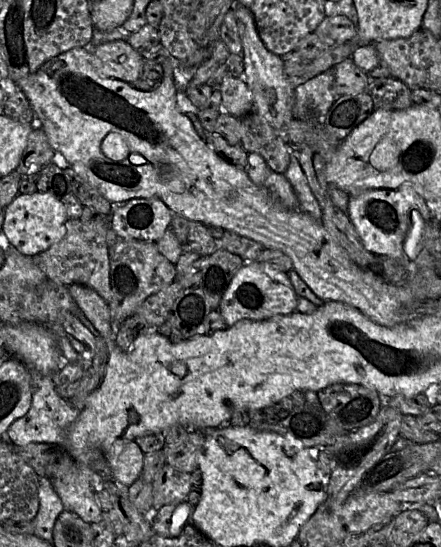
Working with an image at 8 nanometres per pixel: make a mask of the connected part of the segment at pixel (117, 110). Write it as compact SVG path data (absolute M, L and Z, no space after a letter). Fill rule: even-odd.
M74 48L48 60L38 71L16 85L33 108L37 122L34 127L41 128L55 153L62 154L77 174L87 179L112 204L123 204L132 199L159 198L174 215L233 231L260 243L264 249L282 251L292 260L292 270L325 301L351 306L383 326L406 321L407 308L422 301L413 299L409 291L394 286L377 272L356 264L319 220L297 208L285 208L267 188L254 184L245 169L219 157L198 136L189 118L177 106L172 72L176 66L184 65L169 56L162 66L162 83L150 91L142 91L106 75L101 61L91 48Z

